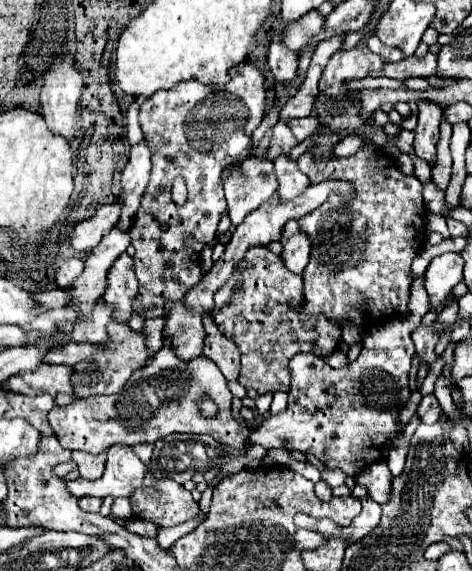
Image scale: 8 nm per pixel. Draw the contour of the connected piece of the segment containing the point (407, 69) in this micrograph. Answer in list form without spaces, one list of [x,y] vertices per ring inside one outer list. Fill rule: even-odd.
[[[427,52],[425,58],[417,56],[407,56],[399,62],[389,62],[383,70],[371,72],[369,76],[385,76],[385,78],[395,78],[395,80],[407,80],[407,78],[427,78],[427,76],[437,76],[437,56]]]

